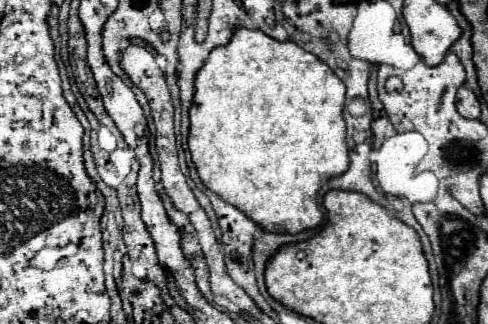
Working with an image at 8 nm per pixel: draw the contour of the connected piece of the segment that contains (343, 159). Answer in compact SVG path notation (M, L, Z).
M235 29L233 37L227 45L215 47L209 57L205 59L203 67L197 71L195 77L195 95L193 95L193 105L189 109L189 121L191 121L191 131L189 131L189 151L191 159L195 163L195 169L199 173L199 179L207 189L217 193L221 199L227 203L235 205L239 211L243 211L249 219L259 223L261 229L265 231L285 231L285 233L299 233L303 229L313 229L321 223L323 215L317 207L315 193L319 187L335 175L341 175L349 167L349 153L347 153L347 143L345 143L345 121L343 121L343 105L345 105L345 85L343 81L313 53L301 49L293 41L277 41L263 31L253 31L253 29Z

